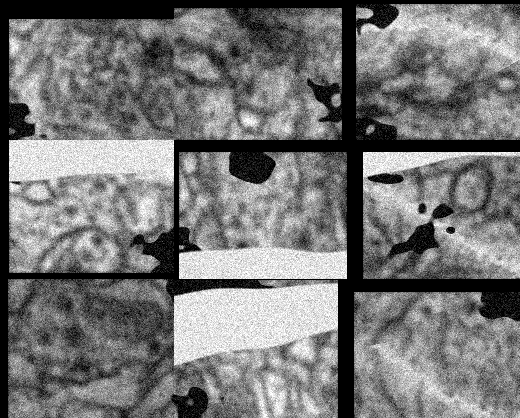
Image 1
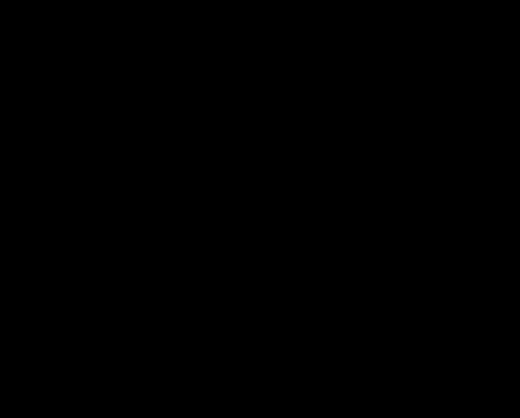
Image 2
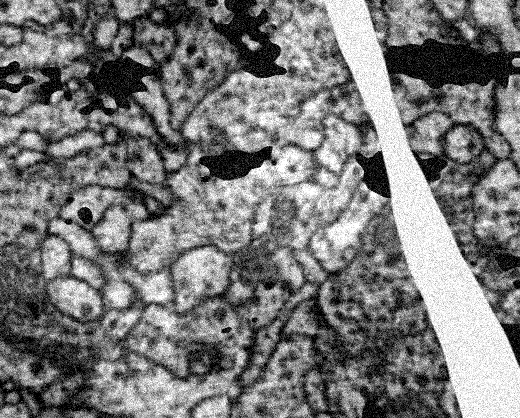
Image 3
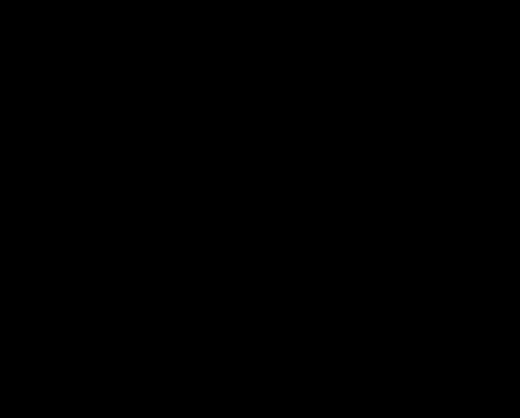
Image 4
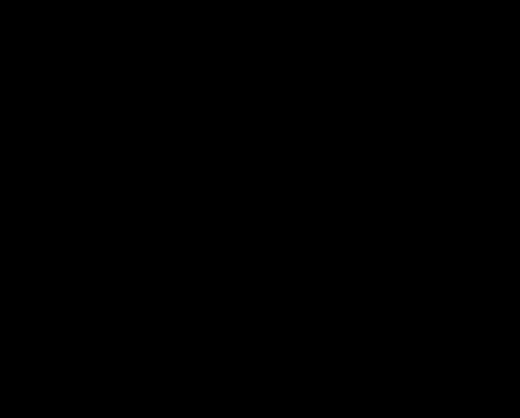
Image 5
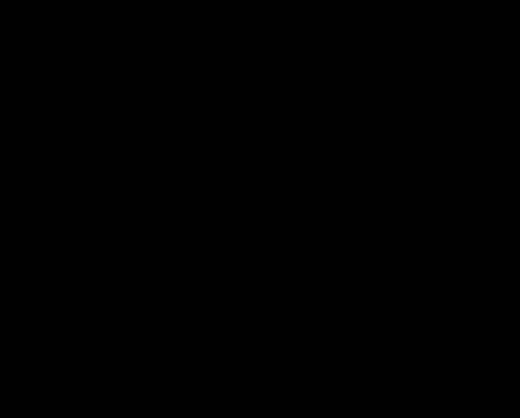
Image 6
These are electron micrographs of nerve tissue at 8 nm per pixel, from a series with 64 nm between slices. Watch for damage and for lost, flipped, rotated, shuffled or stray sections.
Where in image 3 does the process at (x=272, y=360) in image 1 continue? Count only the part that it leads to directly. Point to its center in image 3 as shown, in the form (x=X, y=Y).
(x=85, y=245)

